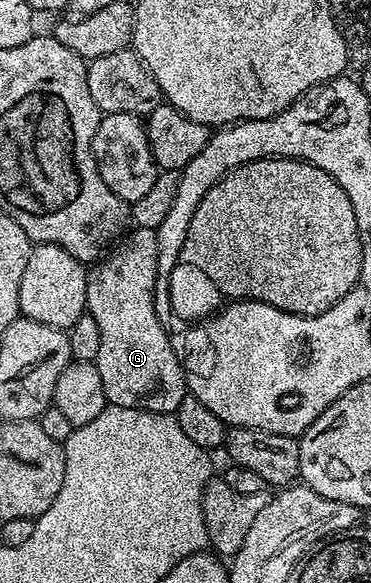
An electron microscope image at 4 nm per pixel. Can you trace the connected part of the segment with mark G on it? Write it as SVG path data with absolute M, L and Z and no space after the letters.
M133 227L105 255L91 265L86 282L86 312L98 322L102 337L98 358L94 361L102 378L109 404L175 414L188 392L184 371L172 345L169 329L164 329L162 314L156 309L156 275L158 274L158 238L155 228Z

